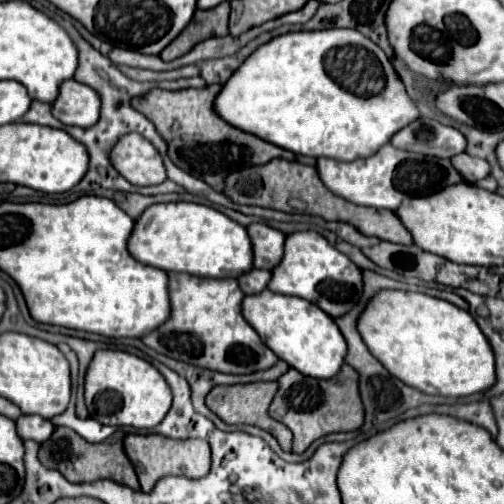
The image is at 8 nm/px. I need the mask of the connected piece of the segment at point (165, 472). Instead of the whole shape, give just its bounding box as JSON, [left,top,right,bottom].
[124,434,210,492]

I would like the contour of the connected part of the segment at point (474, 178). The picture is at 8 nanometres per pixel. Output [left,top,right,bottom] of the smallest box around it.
[450,152,490,184]

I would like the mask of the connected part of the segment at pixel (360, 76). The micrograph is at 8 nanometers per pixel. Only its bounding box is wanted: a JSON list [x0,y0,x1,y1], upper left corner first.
[214,28,420,162]

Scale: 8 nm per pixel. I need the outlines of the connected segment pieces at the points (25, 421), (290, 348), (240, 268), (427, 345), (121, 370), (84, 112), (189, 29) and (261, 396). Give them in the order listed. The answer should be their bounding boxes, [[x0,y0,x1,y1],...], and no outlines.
[[16,414,54,442],[242,290,346,376],[128,202,252,278],[358,290,496,396],[84,350,172,428],[52,80,100,128],[160,2,230,62],[206,382,292,450]]

